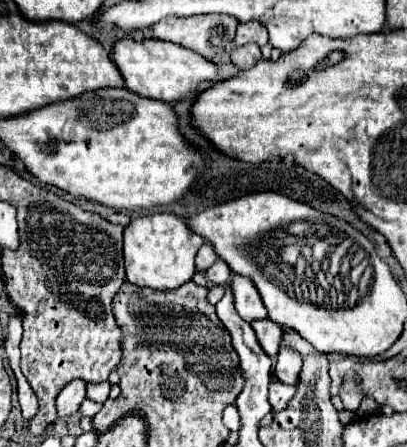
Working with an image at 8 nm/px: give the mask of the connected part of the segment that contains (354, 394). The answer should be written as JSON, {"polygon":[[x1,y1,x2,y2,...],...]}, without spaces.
{"polygon":[[345,381,345,383,341,385,339,397,343,399,343,403,345,403,345,407,347,407,349,411,357,411,357,407,359,407,361,399,365,397,365,393,361,391,361,387,359,387,357,383,353,383,353,381]]}

